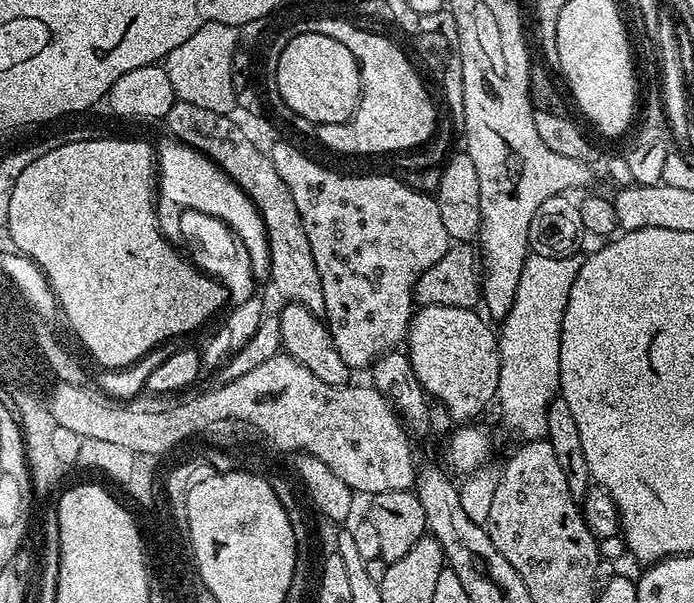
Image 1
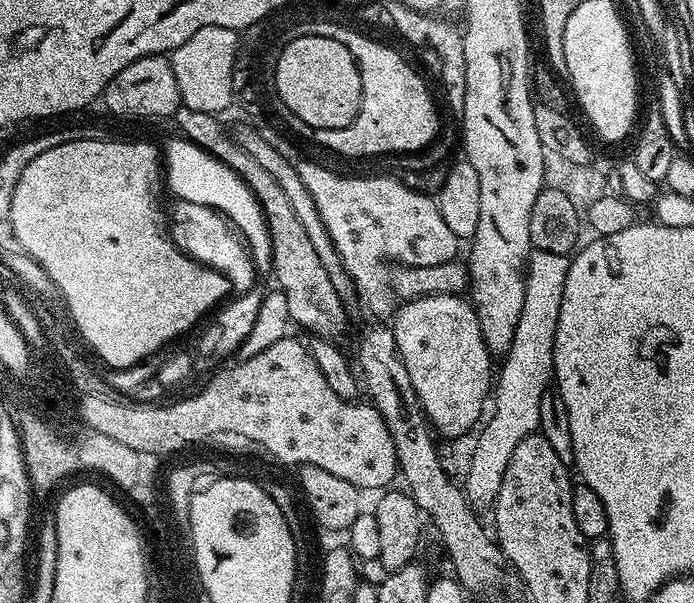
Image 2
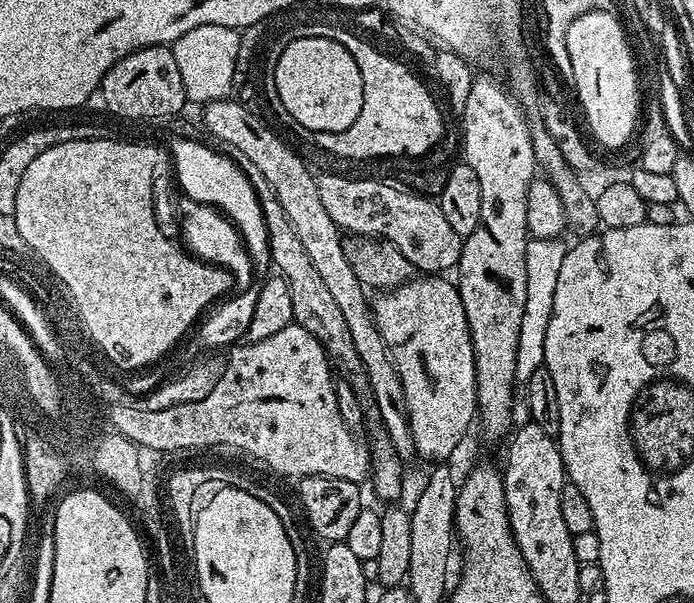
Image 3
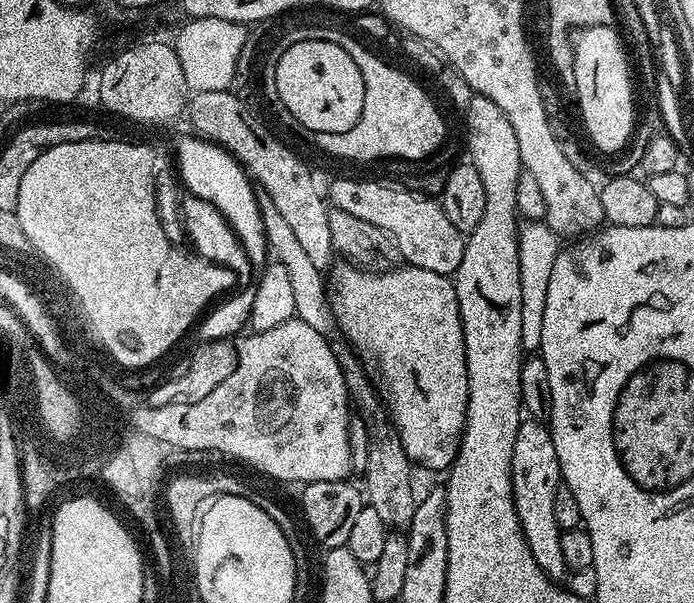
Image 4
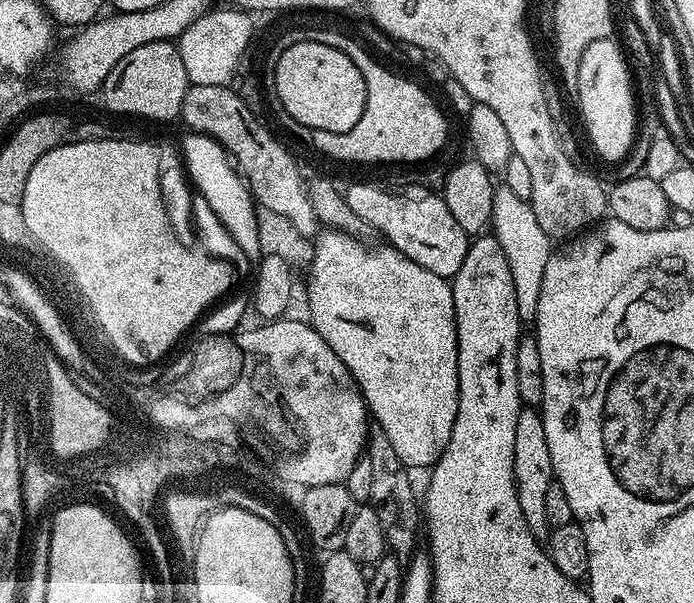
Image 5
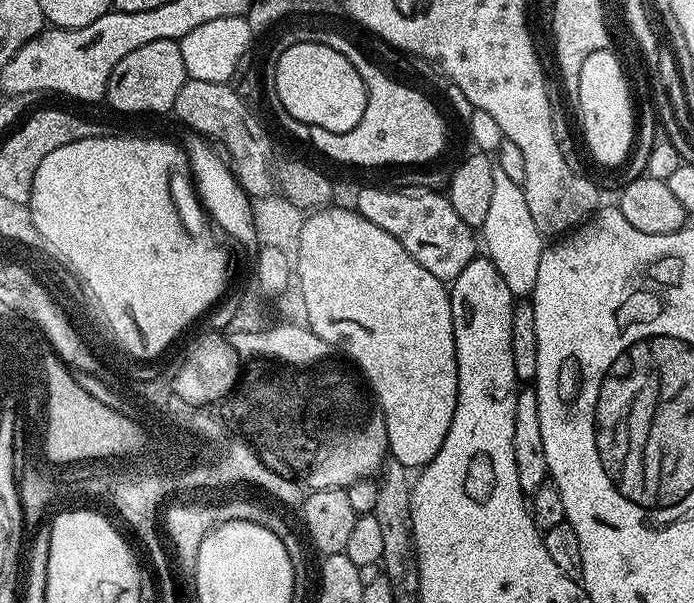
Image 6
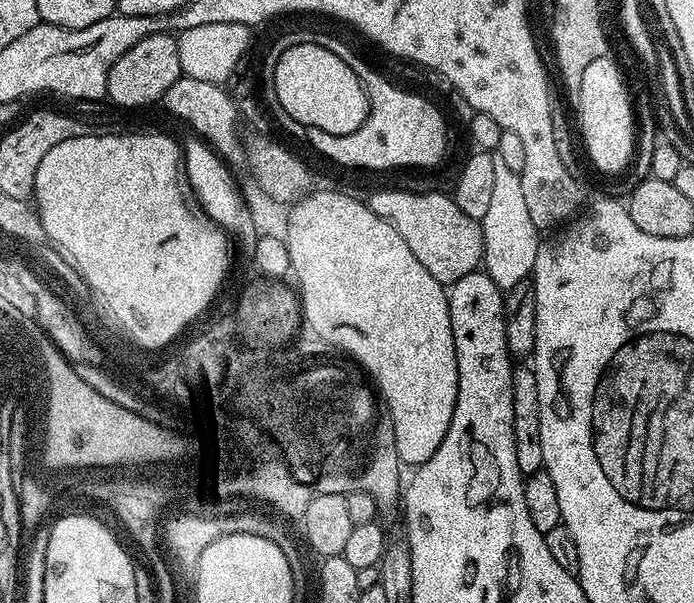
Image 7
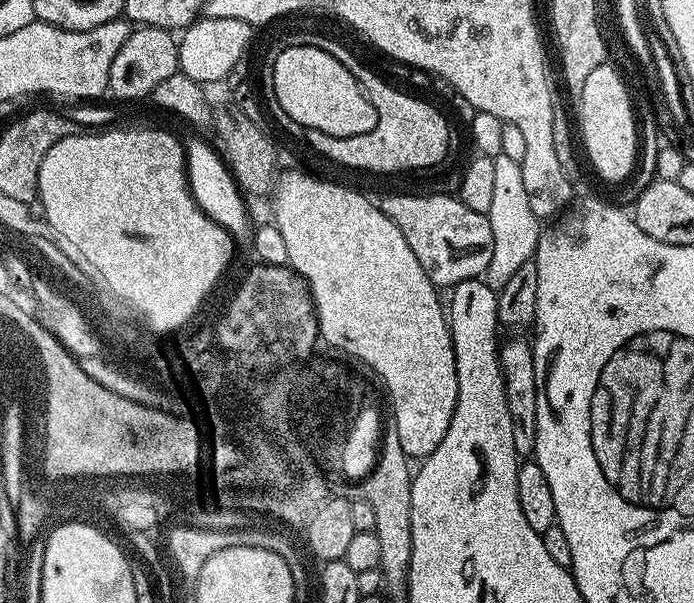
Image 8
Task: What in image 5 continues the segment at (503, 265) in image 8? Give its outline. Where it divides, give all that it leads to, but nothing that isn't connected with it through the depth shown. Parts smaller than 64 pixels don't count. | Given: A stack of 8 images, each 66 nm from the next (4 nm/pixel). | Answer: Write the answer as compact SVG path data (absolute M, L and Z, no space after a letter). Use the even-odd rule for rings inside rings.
M503 186L497 187L494 194L494 210L492 211L491 231L496 241L502 246L506 254L506 262L510 262L510 274L514 274L514 294L518 298L518 314L521 321L532 322L536 319L536 307L538 306L538 294L542 294L542 276L546 274L546 262L550 262L554 251L554 241L551 236L538 226L538 218L534 218L534 210L531 203L518 198L511 190Z

